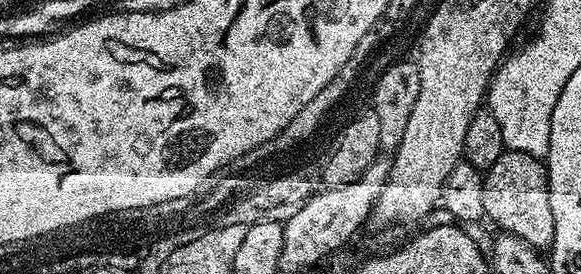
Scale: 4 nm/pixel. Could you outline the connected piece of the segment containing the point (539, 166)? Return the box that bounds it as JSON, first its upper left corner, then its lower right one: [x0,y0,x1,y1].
[484,150,555,250]

